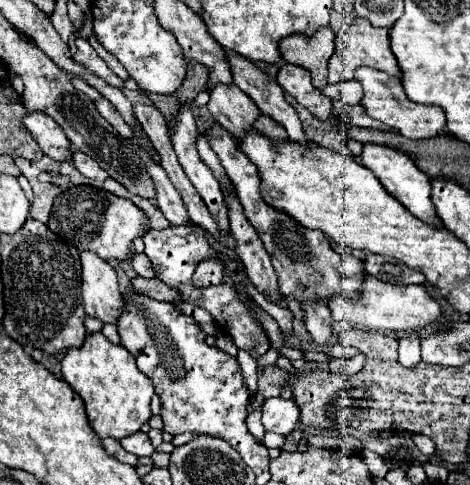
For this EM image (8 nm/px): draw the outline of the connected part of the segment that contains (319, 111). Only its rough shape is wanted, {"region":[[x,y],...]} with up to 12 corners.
{"region":[[286,62],[276,82],[316,118],[332,114],[332,100],[312,86],[306,68]]}

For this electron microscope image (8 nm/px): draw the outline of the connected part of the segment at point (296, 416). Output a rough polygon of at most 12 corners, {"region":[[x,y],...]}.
{"region":[[268,398],[262,426],[288,436],[298,426],[294,400]]}

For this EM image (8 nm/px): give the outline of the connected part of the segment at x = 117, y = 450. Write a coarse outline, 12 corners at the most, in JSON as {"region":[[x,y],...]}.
{"region":[[114,438],[102,440],[102,446],[116,460],[136,466],[132,456]]}

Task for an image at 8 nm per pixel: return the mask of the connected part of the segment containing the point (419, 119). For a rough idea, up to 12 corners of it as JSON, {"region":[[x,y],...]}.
{"region":[[358,68],[368,116],[410,140],[446,130],[440,106],[408,100],[402,80]]}

